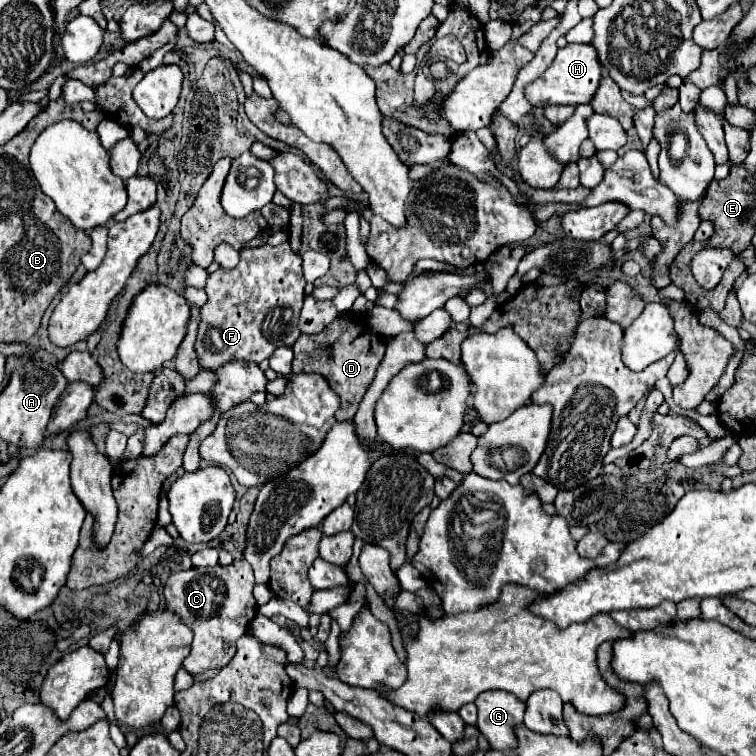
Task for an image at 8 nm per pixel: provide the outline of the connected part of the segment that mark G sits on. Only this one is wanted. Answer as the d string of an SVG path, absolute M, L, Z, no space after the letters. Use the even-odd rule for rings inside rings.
M500 690L482 692L476 698L478 706L478 730L490 742L494 750L512 750L518 746L516 730L524 726L526 704L516 696Z

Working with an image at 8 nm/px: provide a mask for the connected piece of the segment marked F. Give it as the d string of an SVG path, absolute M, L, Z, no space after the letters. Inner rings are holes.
M284 242L280 246L258 246L258 248L244 248L240 252L240 262L232 270L218 268L208 276L206 294L208 302L200 308L200 326L196 338L196 356L198 364L204 370L218 370L226 362L256 362L260 364L264 358L270 358L280 344L292 346L300 336L298 330L298 316L304 300L304 286L306 280L302 276L302 258L292 252L290 244Z

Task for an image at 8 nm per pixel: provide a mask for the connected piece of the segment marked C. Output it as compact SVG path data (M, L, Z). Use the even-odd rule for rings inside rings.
M234 560L230 566L218 564L214 568L208 566L174 572L166 580L166 610L180 616L180 620L194 634L190 654L184 660L184 668L190 674L200 674L208 668L222 668L232 660L236 652L236 640L248 630L252 618L256 616L256 600L252 596L252 588L252 566L244 560Z

